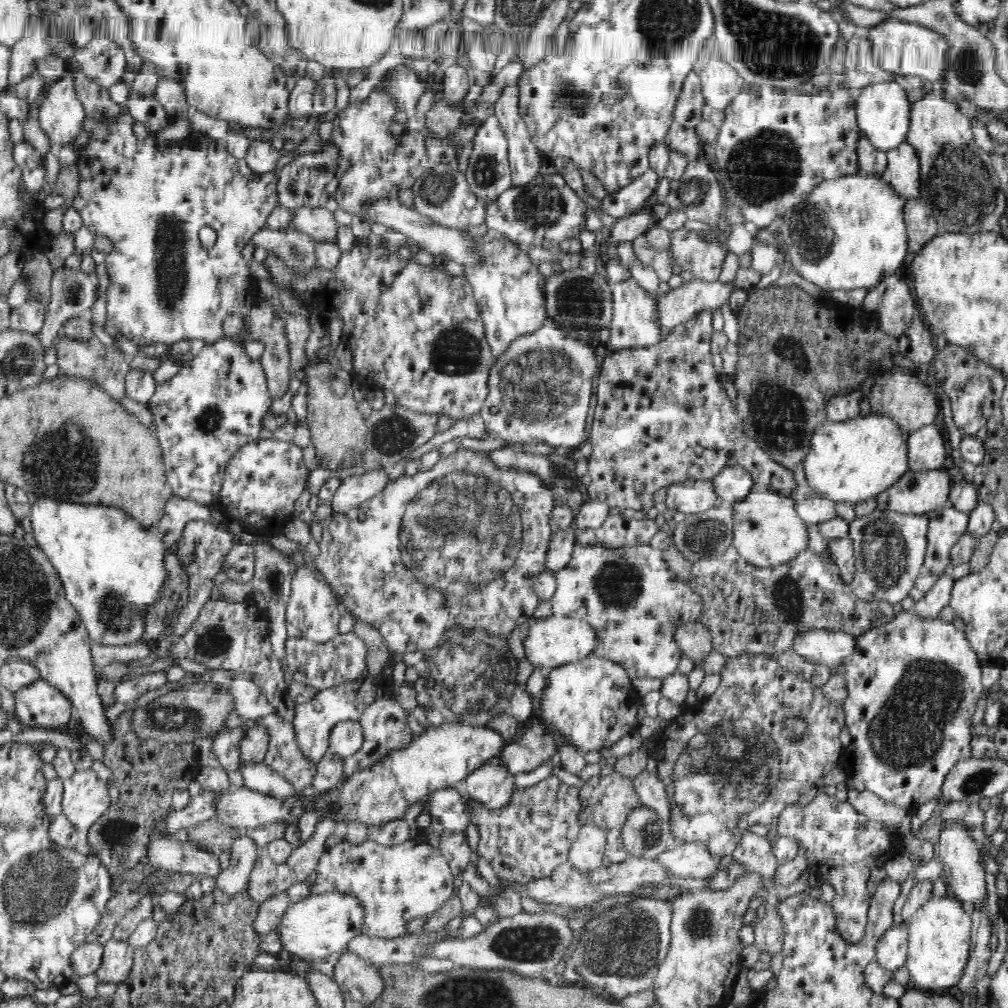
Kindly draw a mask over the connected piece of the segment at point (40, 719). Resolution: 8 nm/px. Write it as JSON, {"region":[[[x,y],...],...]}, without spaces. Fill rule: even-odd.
{"region":[[[40,678],[14,692],[15,716],[21,729],[63,730],[73,716],[72,704],[48,681]]]}

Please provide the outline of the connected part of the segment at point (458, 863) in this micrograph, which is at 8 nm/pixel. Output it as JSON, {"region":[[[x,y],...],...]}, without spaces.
{"region":[[[466,830],[448,831],[441,834],[439,851],[448,861],[454,876],[460,876],[470,864],[470,847],[466,839]]]}

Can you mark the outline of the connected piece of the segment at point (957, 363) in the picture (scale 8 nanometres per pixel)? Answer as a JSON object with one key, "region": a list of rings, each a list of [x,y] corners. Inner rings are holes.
{"region":[[[947,343],[943,350],[937,351],[934,374],[942,382],[941,386],[950,398],[953,420],[962,436],[976,436],[980,428],[987,425],[990,416],[999,412],[1005,375],[998,367],[976,356],[972,349]]]}

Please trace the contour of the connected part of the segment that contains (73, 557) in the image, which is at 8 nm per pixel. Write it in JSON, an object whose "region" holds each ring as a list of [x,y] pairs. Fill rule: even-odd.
{"region":[[[172,495],[164,505],[164,516],[160,522],[146,530],[119,508],[36,497],[29,506],[29,516],[31,532],[38,542],[37,549],[44,553],[54,567],[61,580],[65,599],[74,607],[91,640],[108,646],[122,646],[136,643],[141,637],[141,612],[148,603],[156,600],[157,590],[165,577],[161,562],[164,554],[182,538],[182,529],[188,520],[211,519],[212,511],[208,505],[200,506],[194,501]]]}

